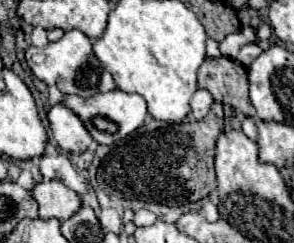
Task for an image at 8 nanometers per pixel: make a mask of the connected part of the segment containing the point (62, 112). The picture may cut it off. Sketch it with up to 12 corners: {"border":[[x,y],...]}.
{"border":[[62,102],[48,108],[54,140],[64,152],[84,152],[92,136]]}

